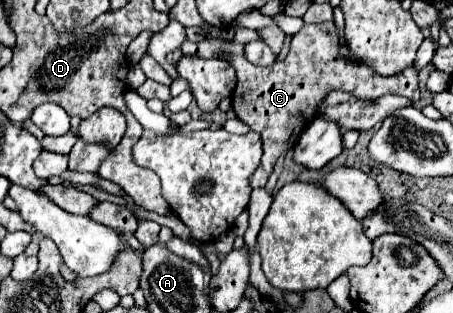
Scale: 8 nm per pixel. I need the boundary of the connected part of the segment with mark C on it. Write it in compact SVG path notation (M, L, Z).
M318 23L318 25L304 25L292 39L290 53L286 59L276 61L270 67L256 67L244 59L244 47L236 43L224 43L216 39L204 39L202 43L190 43L184 41L180 45L184 55L196 55L196 57L214 57L218 49L232 53L232 67L238 75L238 85L232 93L232 109L236 111L236 117L244 121L252 131L256 131L262 139L262 161L256 169L256 173L250 177L250 185L254 189L264 187L276 159L284 155L288 149L294 147L294 139L298 139L300 131L306 129L316 119L316 107L324 99L326 93L340 89L356 95L358 99L378 99L386 93L406 97L410 101L418 101L418 73L410 67L406 71L400 71L398 75L382 77L368 65L356 65L338 55L338 35L334 29L334 23Z

